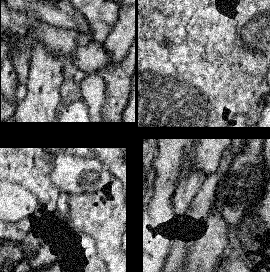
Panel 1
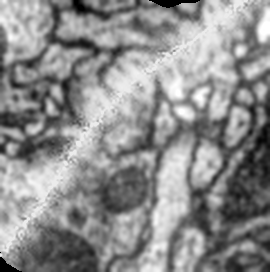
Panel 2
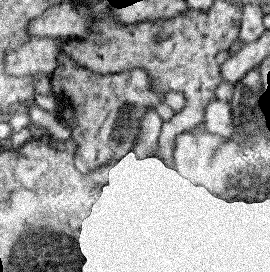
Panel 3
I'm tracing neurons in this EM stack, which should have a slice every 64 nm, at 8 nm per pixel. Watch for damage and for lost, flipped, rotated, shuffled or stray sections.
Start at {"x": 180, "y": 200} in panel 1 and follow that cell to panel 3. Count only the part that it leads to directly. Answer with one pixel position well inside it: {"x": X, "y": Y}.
{"x": 193, "y": 150}

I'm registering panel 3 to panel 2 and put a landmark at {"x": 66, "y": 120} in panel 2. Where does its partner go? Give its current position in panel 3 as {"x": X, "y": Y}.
{"x": 55, "y": 110}

